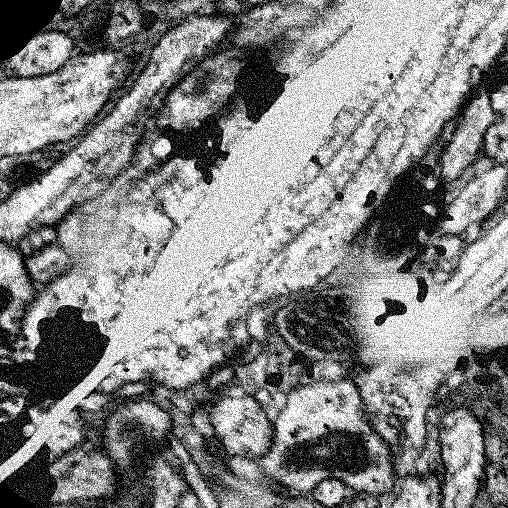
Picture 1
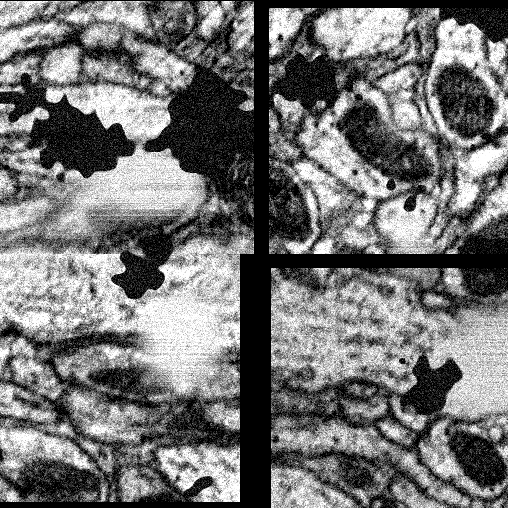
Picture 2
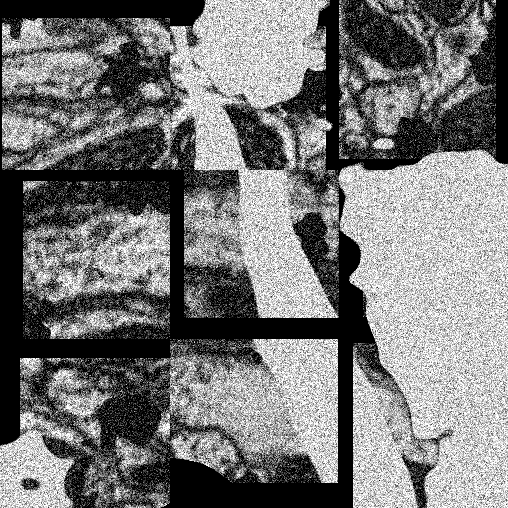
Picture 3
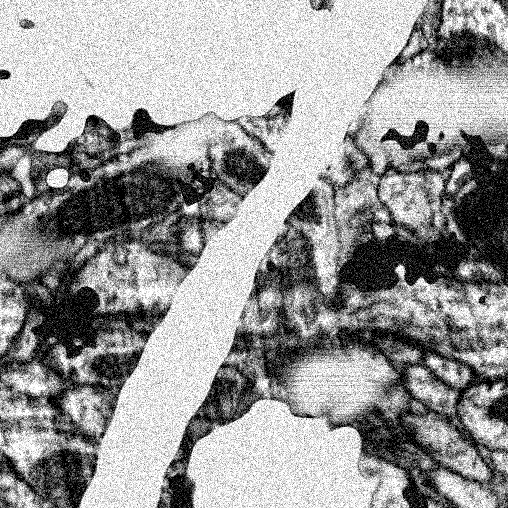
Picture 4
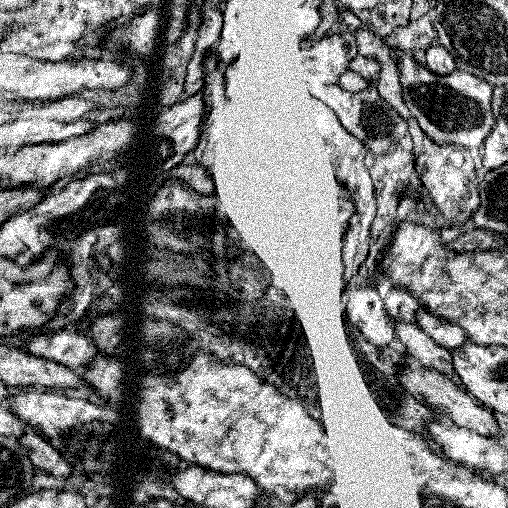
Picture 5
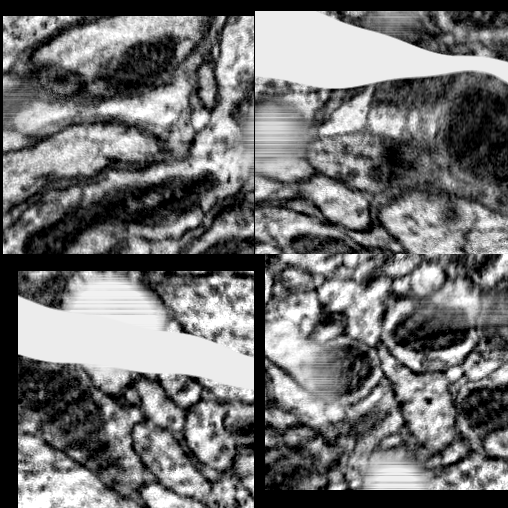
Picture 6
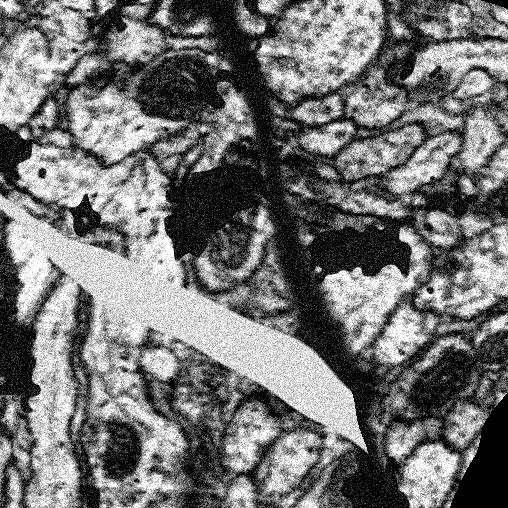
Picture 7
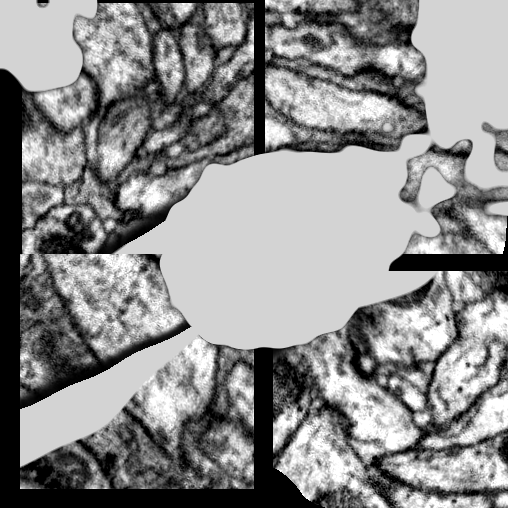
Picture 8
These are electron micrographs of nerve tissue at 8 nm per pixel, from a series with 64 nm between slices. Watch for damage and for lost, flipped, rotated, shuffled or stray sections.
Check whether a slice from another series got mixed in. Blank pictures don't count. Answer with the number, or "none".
none

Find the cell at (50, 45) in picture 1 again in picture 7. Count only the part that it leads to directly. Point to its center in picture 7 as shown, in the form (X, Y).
(408, 333)

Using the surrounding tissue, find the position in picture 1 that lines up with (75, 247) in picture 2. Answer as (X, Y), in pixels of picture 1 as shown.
(411, 153)

